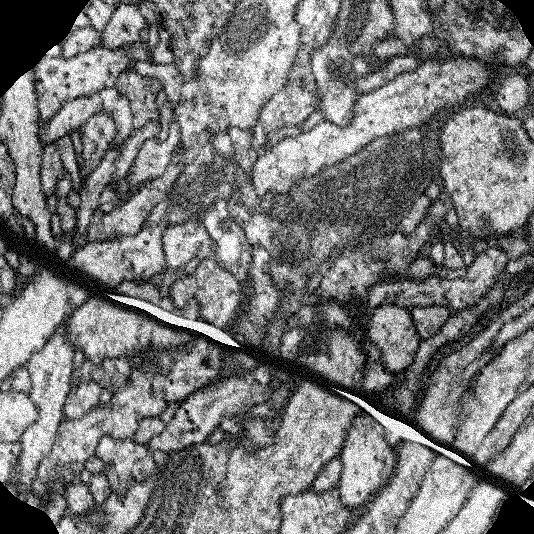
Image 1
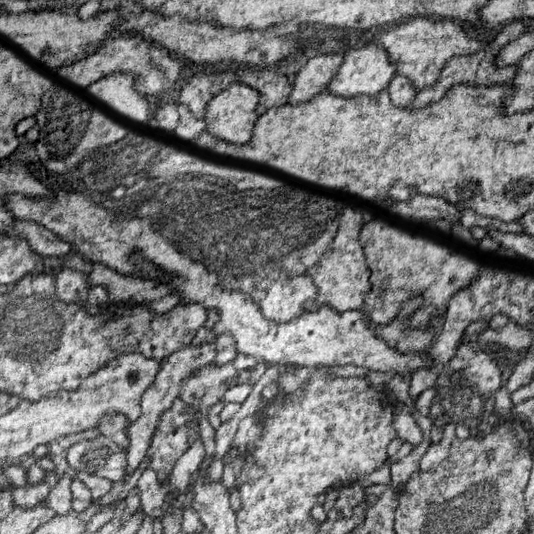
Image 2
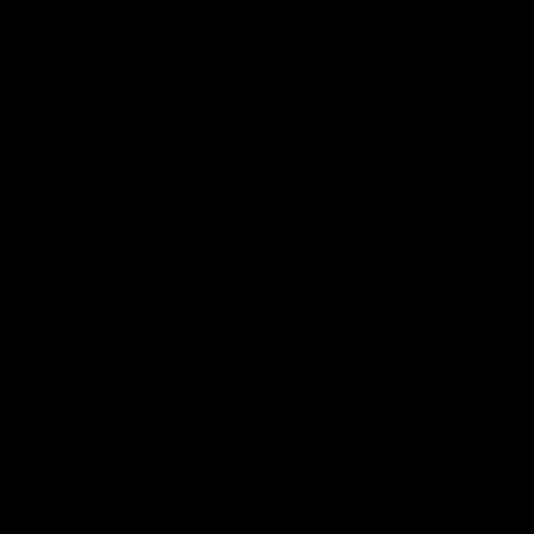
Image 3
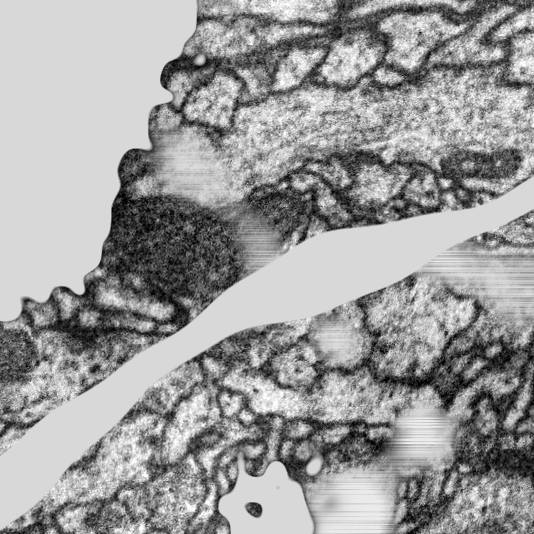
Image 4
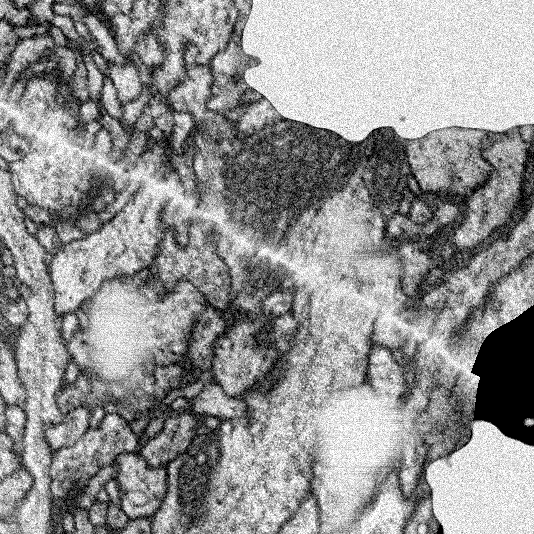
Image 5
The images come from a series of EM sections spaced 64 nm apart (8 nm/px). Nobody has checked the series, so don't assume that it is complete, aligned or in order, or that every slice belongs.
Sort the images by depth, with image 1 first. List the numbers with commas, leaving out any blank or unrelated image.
1, 5, 4, 2

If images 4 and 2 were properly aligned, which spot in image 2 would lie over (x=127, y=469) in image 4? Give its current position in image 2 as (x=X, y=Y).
(x=116, y=407)

